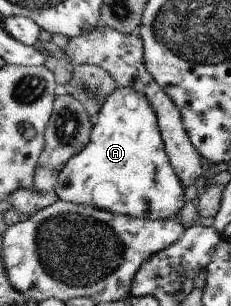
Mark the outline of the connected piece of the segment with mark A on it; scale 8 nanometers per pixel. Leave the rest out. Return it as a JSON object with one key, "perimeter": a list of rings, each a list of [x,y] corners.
{"perimeter":[[[116,87],[112,95],[108,97],[107,103],[100,109],[99,115],[94,118],[94,126],[92,128],[91,143],[84,149],[83,152],[79,152],[77,155],[73,155],[71,159],[65,164],[65,167],[58,175],[58,181],[55,191],[59,200],[65,200],[74,204],[90,205],[103,211],[108,211],[114,214],[128,215],[136,218],[149,218],[152,220],[158,219],[174,219],[181,217],[180,213],[184,209],[185,199],[183,199],[183,182],[176,170],[173,169],[171,159],[168,157],[166,146],[164,145],[163,134],[160,132],[159,118],[157,117],[156,110],[153,109],[151,102],[145,94],[137,93],[133,87]]]}

